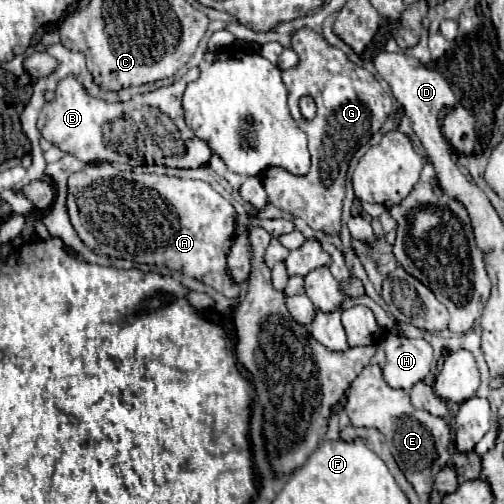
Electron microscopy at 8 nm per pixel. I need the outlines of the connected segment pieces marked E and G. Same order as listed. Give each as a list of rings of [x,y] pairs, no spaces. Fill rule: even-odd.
[[[378,365],[366,367],[346,391],[346,413],[354,427],[376,427],[386,437],[386,443],[398,467],[402,469],[406,479],[412,483],[414,491],[420,497],[430,495],[436,473],[450,459],[450,453],[448,453],[450,427],[444,423],[444,419],[434,417],[426,411],[414,409],[404,389],[392,389],[382,379],[382,369]],[[444,429],[446,429],[446,435],[444,435]],[[444,441],[446,445],[438,447]]]
[[[304,27],[296,31],[292,35],[292,49],[298,53],[300,63],[282,71],[282,81],[288,89],[288,107],[294,111],[302,95],[314,97],[318,107],[312,121],[300,123],[302,131],[308,135],[312,167],[304,177],[296,177],[282,167],[270,167],[262,175],[262,185],[274,207],[302,217],[316,231],[338,235],[342,227],[342,201],[346,193],[348,163],[352,155],[374,135],[372,125],[384,125],[392,111],[392,99],[372,73],[354,65],[340,49],[328,45],[328,41],[312,29]]]

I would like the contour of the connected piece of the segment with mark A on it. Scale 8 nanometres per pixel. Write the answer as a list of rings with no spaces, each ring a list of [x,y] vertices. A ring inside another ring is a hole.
[[[92,163],[68,179],[68,213],[78,237],[94,253],[128,259],[138,265],[162,265],[176,269],[214,287],[228,299],[236,299],[240,295],[240,283],[236,283],[226,269],[226,253],[230,251],[236,235],[236,211],[204,181],[134,173],[112,163]]]

